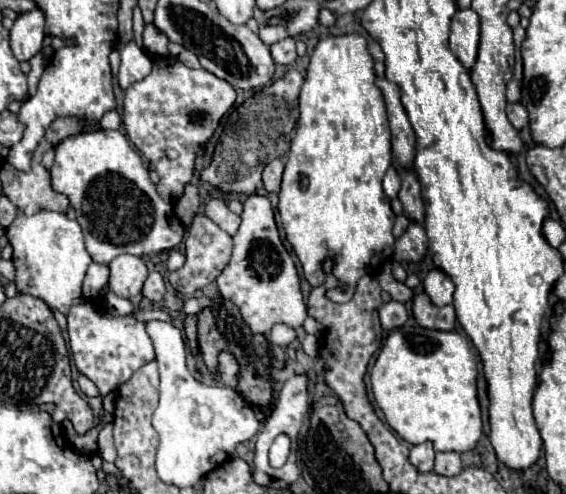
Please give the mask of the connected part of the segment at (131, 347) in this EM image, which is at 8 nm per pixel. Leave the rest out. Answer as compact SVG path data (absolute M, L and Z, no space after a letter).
M79 299L67 313L67 333L69 333L69 351L77 365L77 371L89 377L99 393L105 397L115 393L131 375L145 363L155 359L153 341L145 331L145 325L133 317L115 317L107 311L99 311L87 299Z

